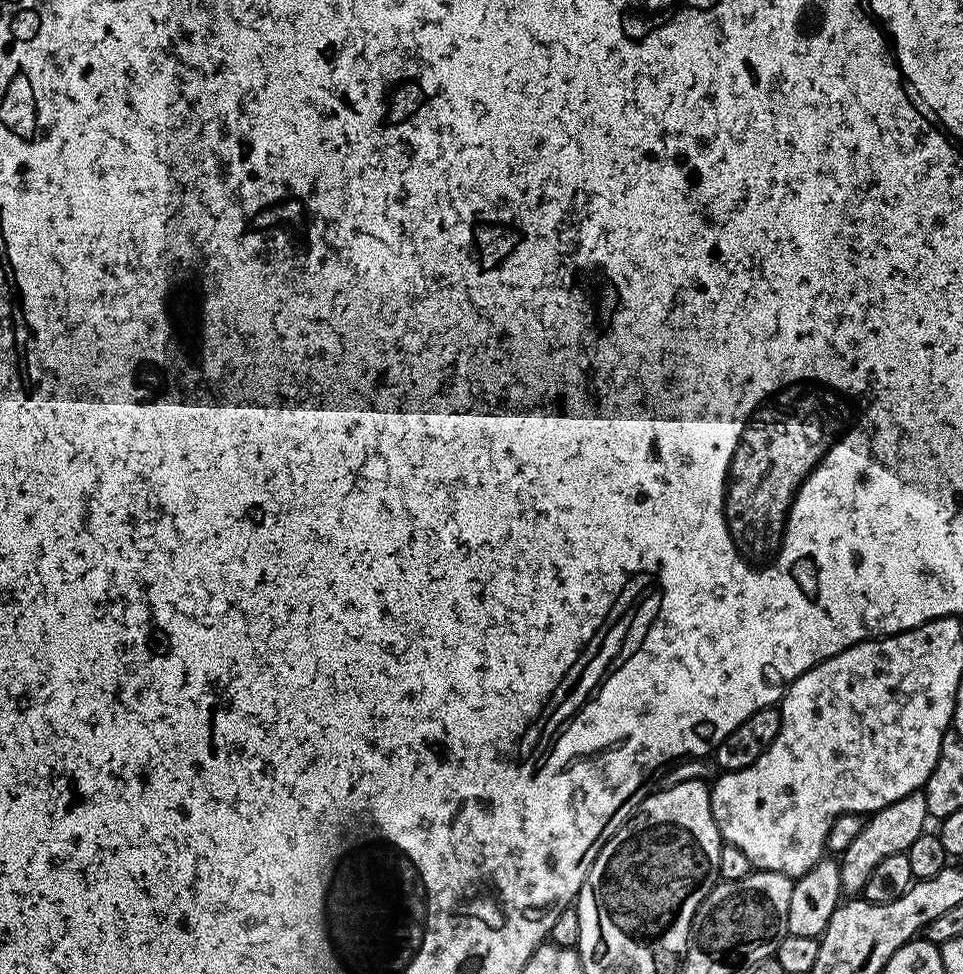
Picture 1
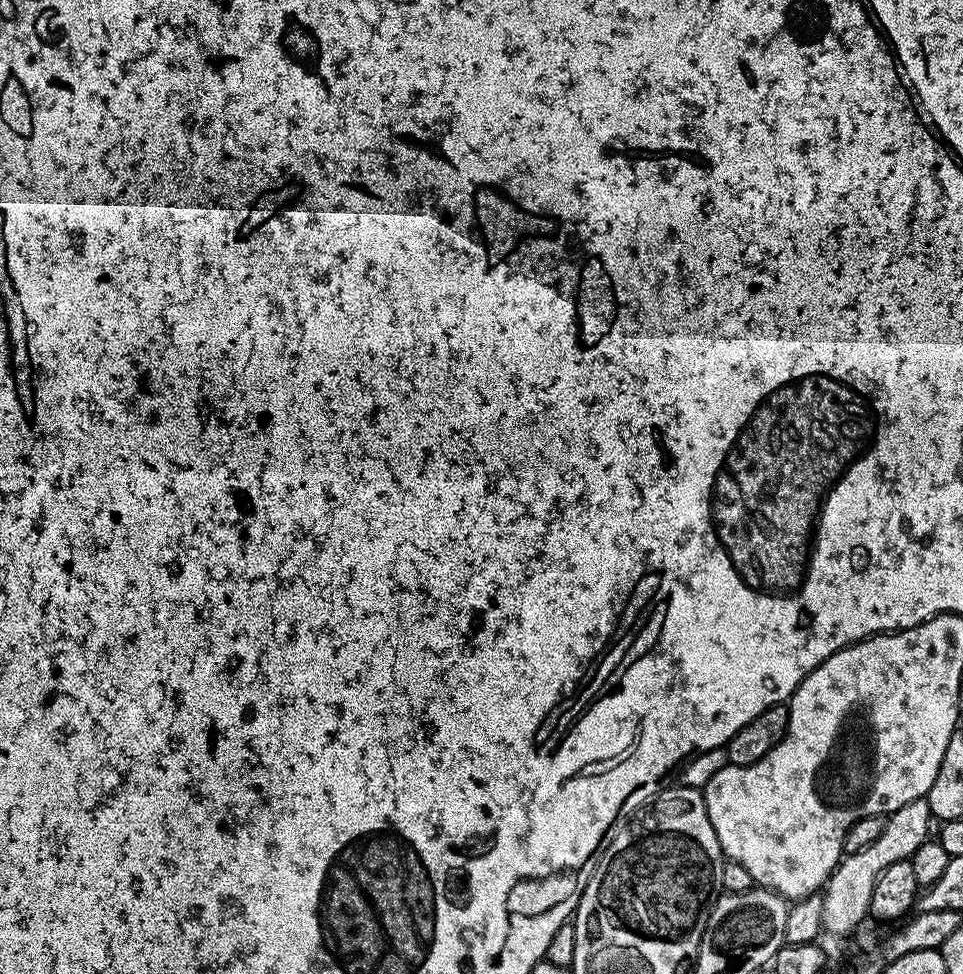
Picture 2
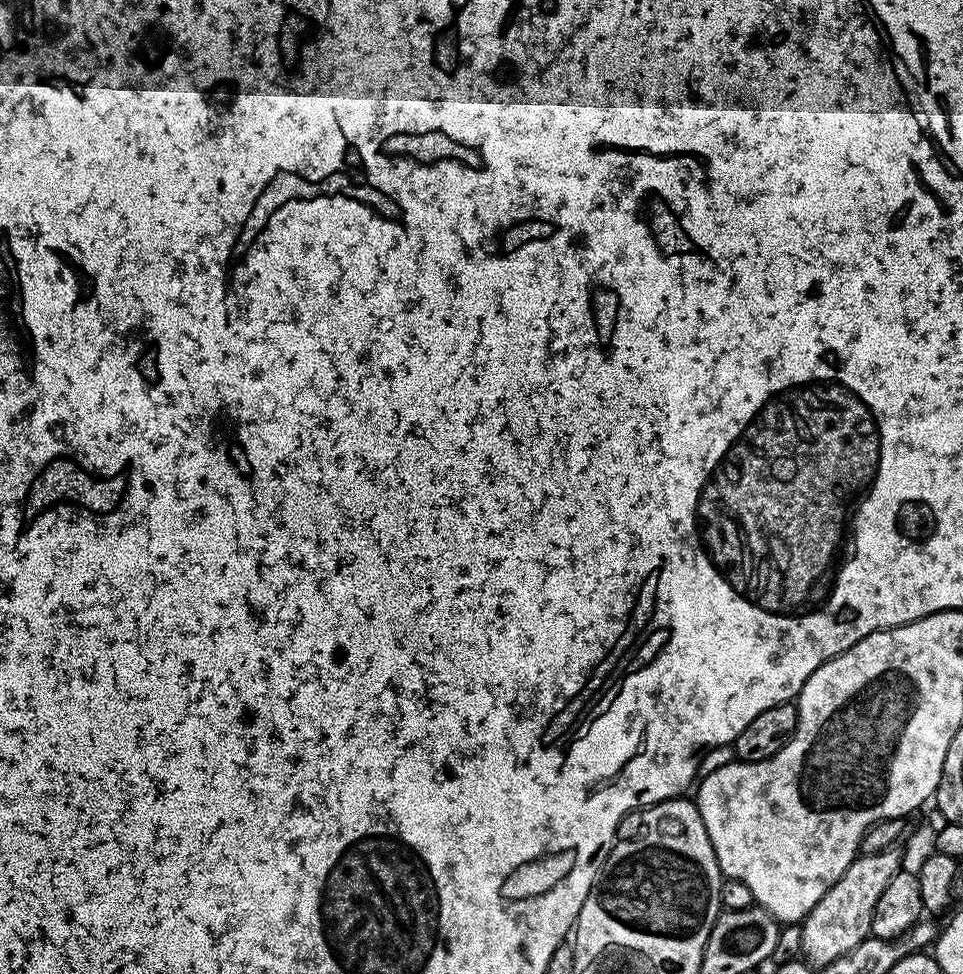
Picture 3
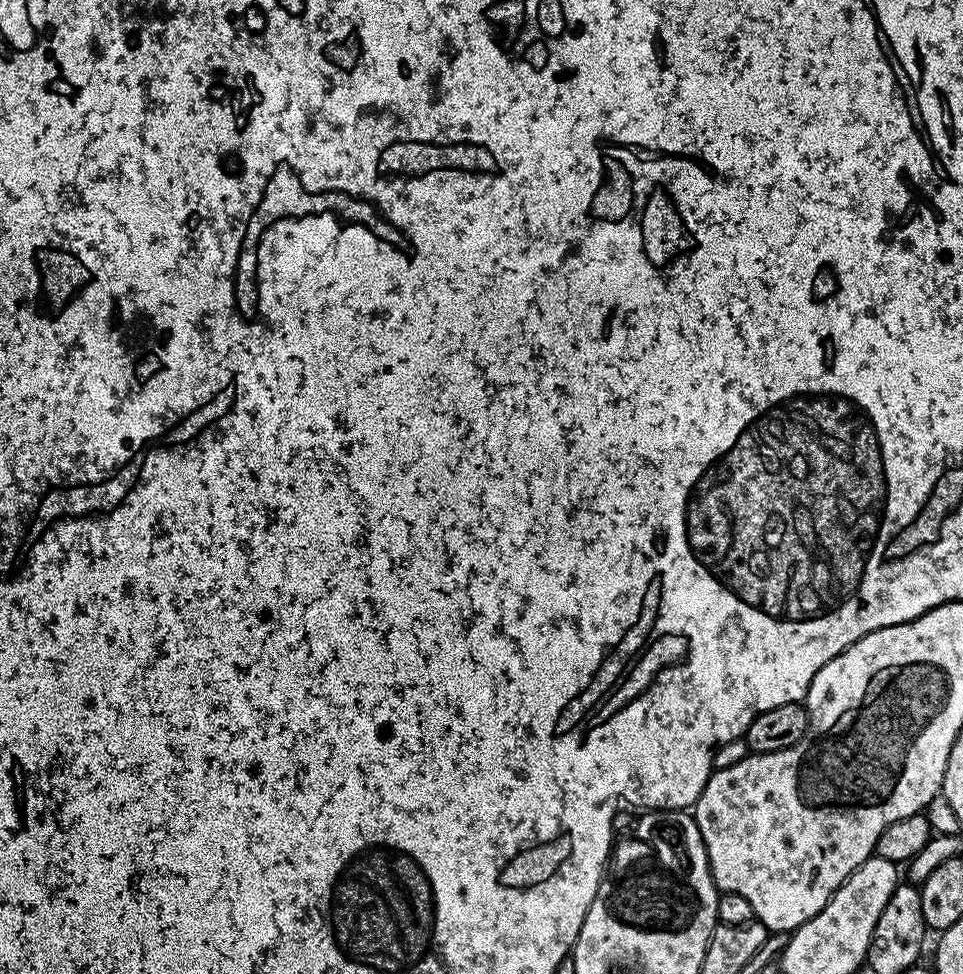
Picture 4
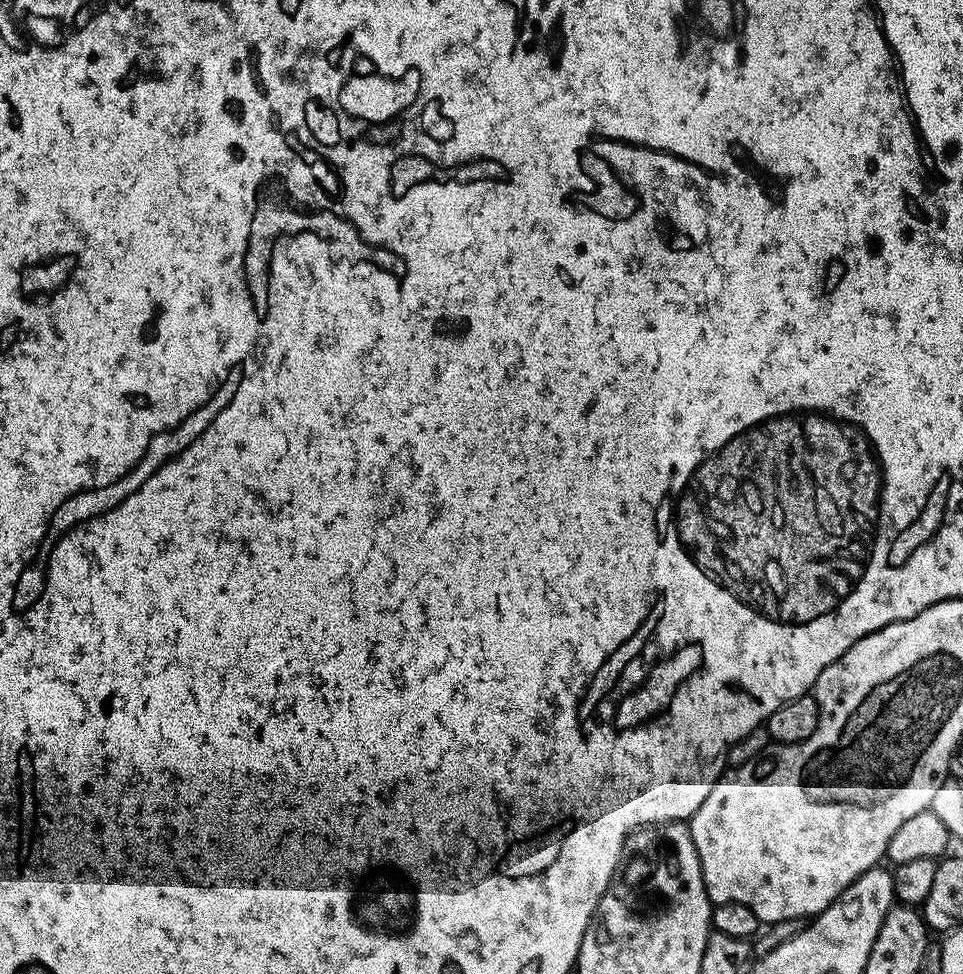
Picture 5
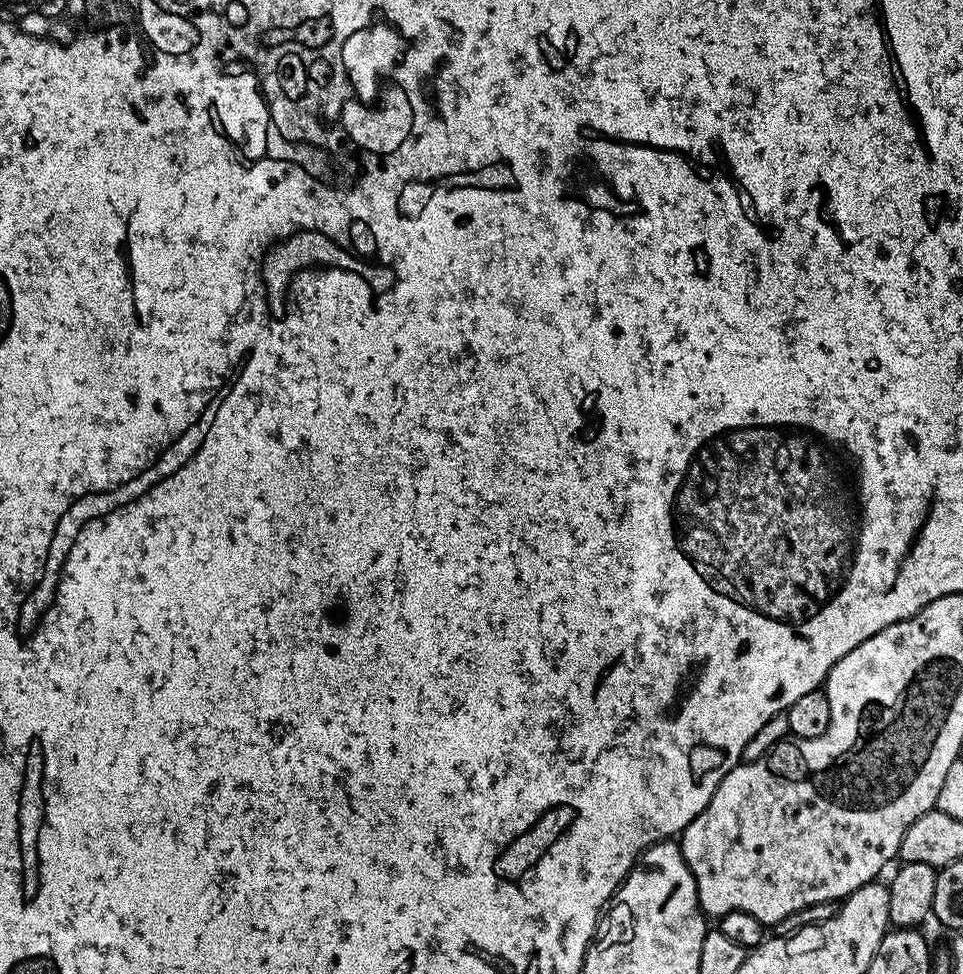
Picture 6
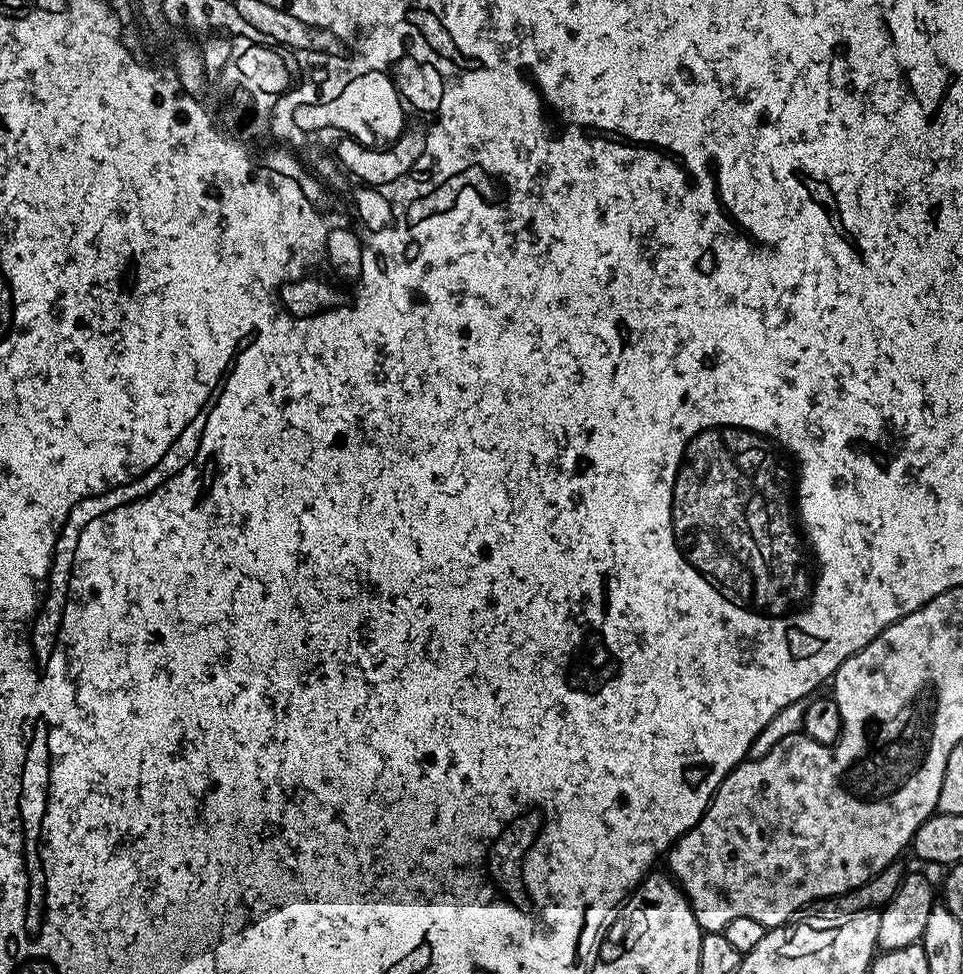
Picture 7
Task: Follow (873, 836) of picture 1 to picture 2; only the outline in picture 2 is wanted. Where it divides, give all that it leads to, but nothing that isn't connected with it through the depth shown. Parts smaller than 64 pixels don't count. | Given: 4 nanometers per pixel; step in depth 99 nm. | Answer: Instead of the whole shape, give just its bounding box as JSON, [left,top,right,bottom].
[823,799,933,936]

